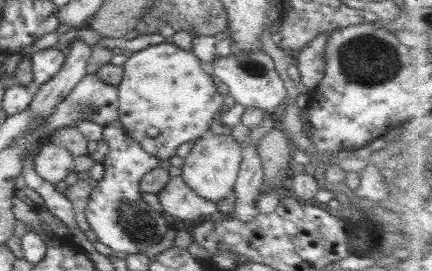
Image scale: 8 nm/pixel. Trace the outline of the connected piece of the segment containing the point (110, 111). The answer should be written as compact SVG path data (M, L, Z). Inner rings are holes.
M85 74L79 83L75 84L75 87L69 92L66 99L62 99L52 111L50 116L46 117L46 124L36 133L38 137L48 138L55 130L61 129L67 126L75 126L78 121L85 119L87 121L93 121L99 125L105 126L110 123L114 123L118 119L118 89L114 85L105 83L102 79L99 79L95 74Z

